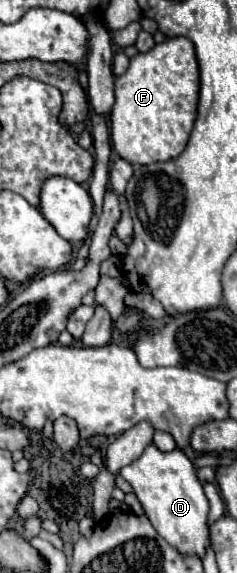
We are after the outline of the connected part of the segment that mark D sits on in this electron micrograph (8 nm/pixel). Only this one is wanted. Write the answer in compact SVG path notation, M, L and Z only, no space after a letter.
M153 443L143 451L143 455L131 465L123 467L119 475L135 489L145 515L149 517L155 531L177 551L185 555L205 557L209 541L209 499L203 493L203 485L197 479L197 469L179 449L171 453L161 453Z

